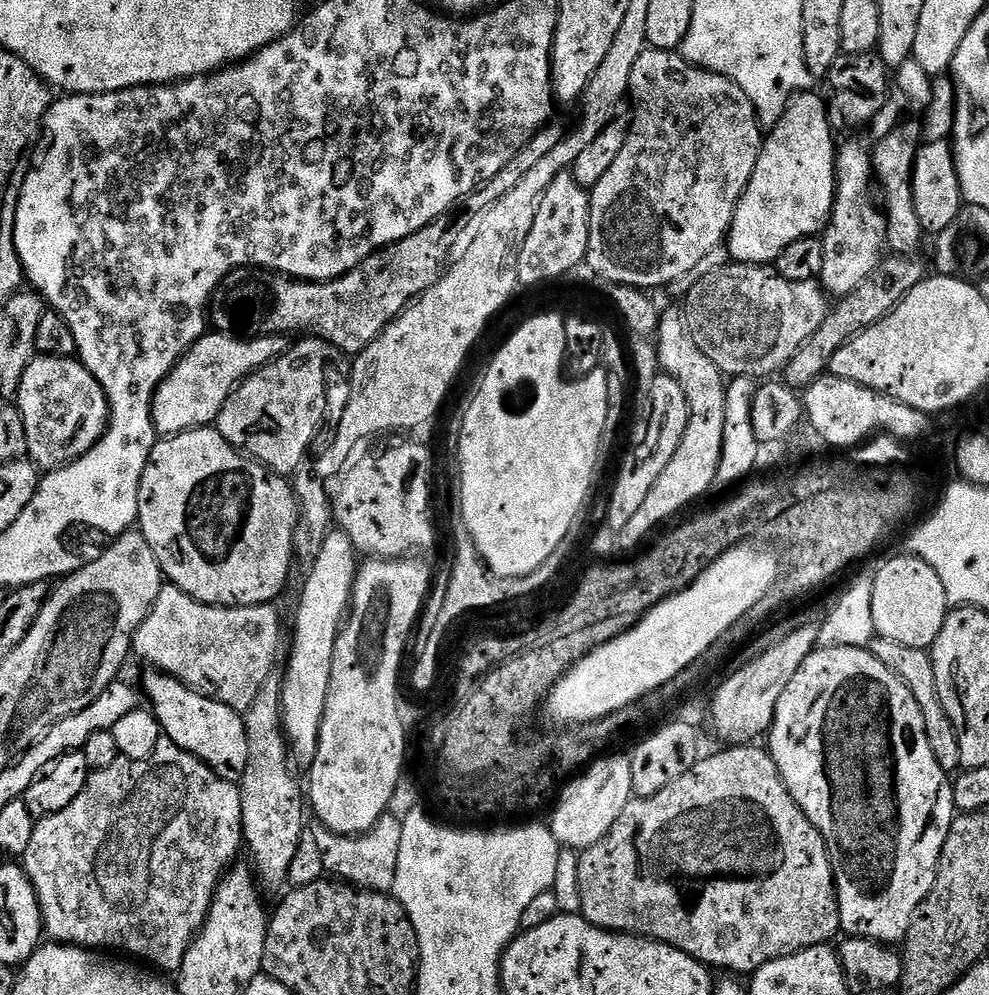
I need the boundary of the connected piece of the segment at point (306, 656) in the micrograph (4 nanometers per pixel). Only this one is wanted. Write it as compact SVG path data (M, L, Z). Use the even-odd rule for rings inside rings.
M339 530L329 531L318 546L318 556L310 572L298 612L292 658L288 662L290 672L284 677L283 706L284 733L288 736L290 755L301 769L312 767L320 727L324 721L326 698L330 694L330 678L334 666L334 646L340 630L350 612L352 587L358 571L358 553L350 534Z

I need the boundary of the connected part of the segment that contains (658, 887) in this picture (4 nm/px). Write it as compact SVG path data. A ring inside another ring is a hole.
M728 746L725 747L725 752L716 752L713 756L705 755L690 770L686 770L686 774L678 778L678 782L670 782L666 790L658 790L658 794L653 796L633 798L626 810L618 814L618 822L614 822L612 829L592 848L585 848L579 853L580 865L576 868L576 884L580 887L579 911L584 919L589 920L595 928L605 928L608 932L659 940L662 944L682 950L709 969L725 968L728 971L725 973L728 974L751 974L766 966L766 962L774 962L778 958L819 944L828 944L832 939L835 941L841 935L842 929L828 847L822 834L818 834L814 822L810 822L810 818L802 814L798 802L794 802L794 798L786 790L772 755L763 747L758 747Z

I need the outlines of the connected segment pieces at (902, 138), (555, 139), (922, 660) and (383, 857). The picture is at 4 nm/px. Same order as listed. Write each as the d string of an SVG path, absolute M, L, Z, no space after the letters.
M919 123L900 124L892 128L880 141L871 145L872 171L878 192L884 195L882 208L888 221L887 247L901 256L915 256L921 250L920 243L926 239L926 233L918 218L918 210L914 210L914 190L912 189L912 171L918 141L920 140Z
M556 123L545 124L528 139L526 147L518 150L518 154L498 170L494 179L474 189L450 211L422 230L370 254L358 267L337 280L297 280L294 276L270 272L267 268L235 268L218 285L211 298L211 327L217 332L239 333L244 338L288 336L305 328L308 331L305 333L327 340L337 353L344 355L345 352L348 358L359 356L413 300L444 277L457 251L456 243L465 239L464 231L468 227L469 231L480 217L485 216L498 198L510 194L510 190L526 178L526 170L532 169L544 155L554 150L554 146L558 146L558 142L562 142L566 128Z
M873 635L870 651L882 666L889 668L899 680L914 694L914 702L924 715L926 722L926 738L930 738L930 750L934 750L934 758L938 758L938 766L952 774L960 768L960 755L958 754L958 732L950 722L944 709L942 698L938 698L938 682L934 682L934 662L925 649L914 646L902 646L902 642L890 642L890 638Z
M392 814L380 818L370 832L358 837L339 835L320 824L315 825L313 831L327 875L367 891L392 892L394 874L398 870L398 854L402 850L402 842L397 838L398 820Z

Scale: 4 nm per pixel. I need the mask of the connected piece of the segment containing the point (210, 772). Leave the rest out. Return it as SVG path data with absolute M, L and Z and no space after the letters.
M162 738L158 742L158 750L154 750L150 758L145 760L121 758L102 770L92 772L82 794L78 794L78 798L74 798L74 802L70 802L66 810L58 810L58 814L39 817L36 821L34 838L30 838L30 846L26 846L24 851L22 867L36 890L36 897L40 902L40 913L44 915L45 933L55 943L75 944L78 948L93 950L117 948L120 952L129 952L137 961L149 960L153 964L149 964L153 969L176 974L179 973L192 943L196 941L196 936L208 921L208 911L212 906L216 888L220 885L221 876L239 857L236 855L242 852L243 844L242 798L239 787L231 780L223 780L213 768L203 764L194 754L182 750L174 741Z

